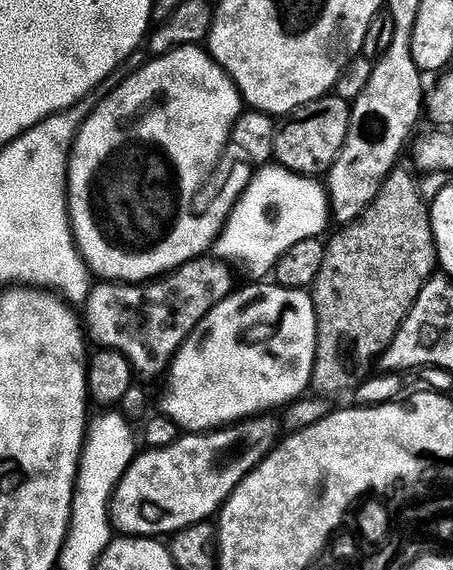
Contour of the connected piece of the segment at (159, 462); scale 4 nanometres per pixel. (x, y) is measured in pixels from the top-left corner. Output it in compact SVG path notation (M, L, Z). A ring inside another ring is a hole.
M257 414L211 432L181 435L165 448L141 451L112 494L113 529L122 536L168 538L186 526L215 517L232 491L276 447L280 428L270 417Z

